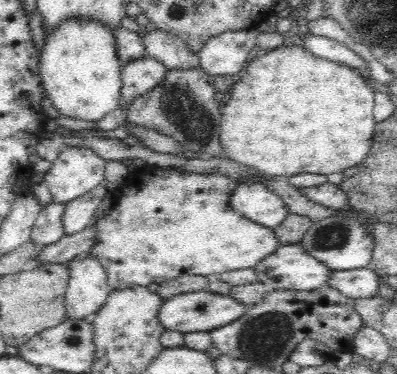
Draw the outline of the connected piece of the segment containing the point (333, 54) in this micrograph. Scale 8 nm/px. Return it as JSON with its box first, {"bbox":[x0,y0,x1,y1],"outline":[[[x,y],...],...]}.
{"bbox":[302,32,366,74],"outline":[[[309,32],[305,34],[305,37],[302,40],[303,46],[310,50],[312,55],[317,58],[328,59],[365,74],[366,64],[364,64],[364,61],[356,55],[354,51],[350,50],[346,44]]]}

